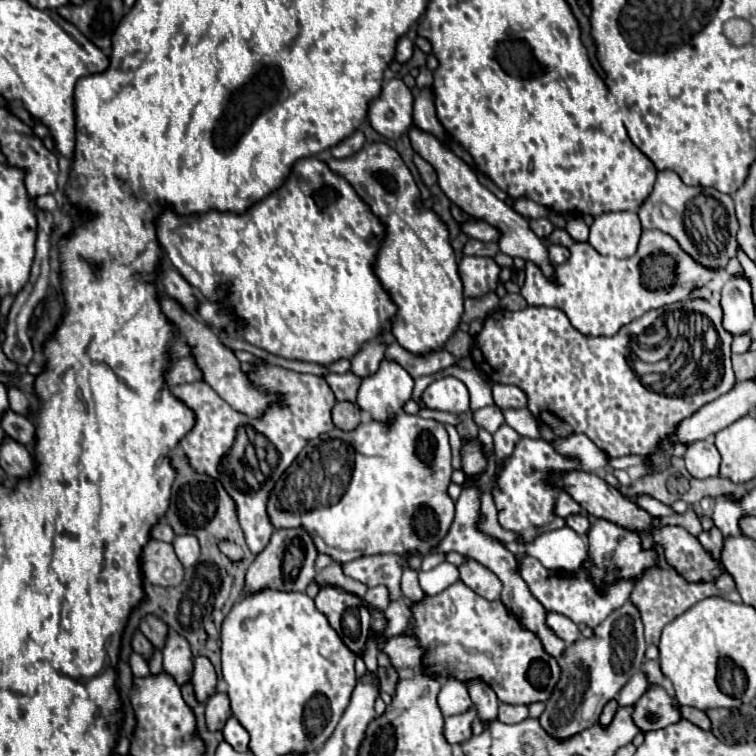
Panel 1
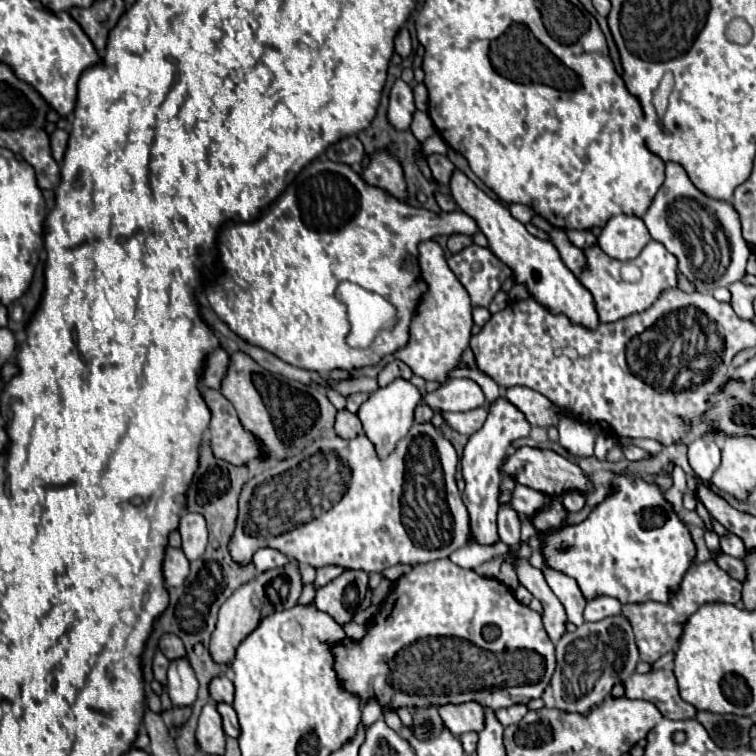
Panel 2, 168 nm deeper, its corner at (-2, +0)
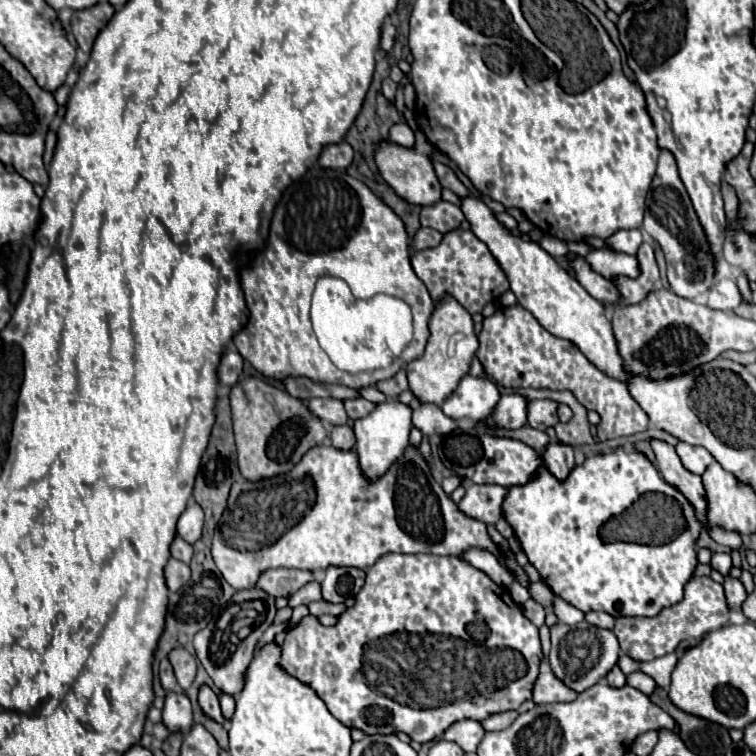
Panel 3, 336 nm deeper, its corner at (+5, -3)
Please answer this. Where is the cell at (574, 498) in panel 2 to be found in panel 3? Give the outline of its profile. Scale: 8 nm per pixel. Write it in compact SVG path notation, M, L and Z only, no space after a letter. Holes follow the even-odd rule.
M549 442L545 452L543 452L543 462L549 468L549 472L559 478L565 480L567 474L573 470L575 460L573 460L573 448L561 442Z

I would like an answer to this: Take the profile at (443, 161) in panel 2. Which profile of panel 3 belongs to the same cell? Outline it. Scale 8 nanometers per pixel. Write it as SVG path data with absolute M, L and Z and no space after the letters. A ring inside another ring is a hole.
M435 162L435 172L437 172L437 178L441 180L441 186L443 186L443 188L453 190L453 192L455 192L457 196L461 196L461 198L473 196L473 194L469 192L469 188L465 188L465 184L455 176L455 172L453 172L449 166L445 166L445 164L441 164L441 162Z

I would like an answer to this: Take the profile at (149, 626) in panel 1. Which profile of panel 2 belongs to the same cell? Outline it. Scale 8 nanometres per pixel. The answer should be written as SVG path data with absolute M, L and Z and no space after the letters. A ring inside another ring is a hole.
M166 633L166 635L162 635L160 641L158 641L158 647L160 647L160 651L162 651L170 661L186 655L180 637L176 637L174 633Z

